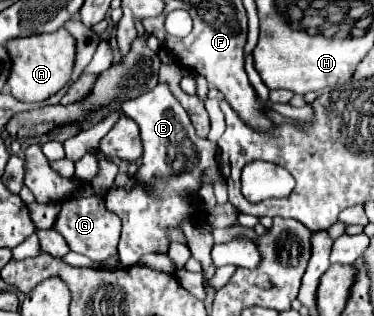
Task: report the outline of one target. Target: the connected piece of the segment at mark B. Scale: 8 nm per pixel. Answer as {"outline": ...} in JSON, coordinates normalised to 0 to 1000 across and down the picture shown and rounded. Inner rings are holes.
{"outline":[[[422,266],[412,285],[326,323],[326,348],[374,399],[385,494],[353,601],[294,601],[283,614],[283,658],[326,696],[326,753],[316,772],[321,829],[358,842],[385,804],[444,804],[455,785],[449,728],[481,728],[492,696],[535,684],[524,620],[540,589],[545,538],[583,506],[583,462],[556,437],[529,437],[497,348],[444,266]]]}

